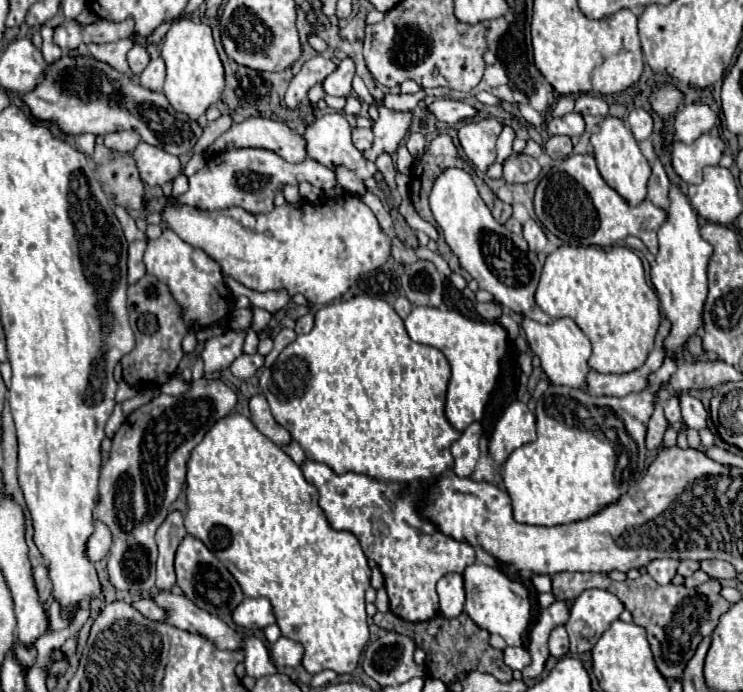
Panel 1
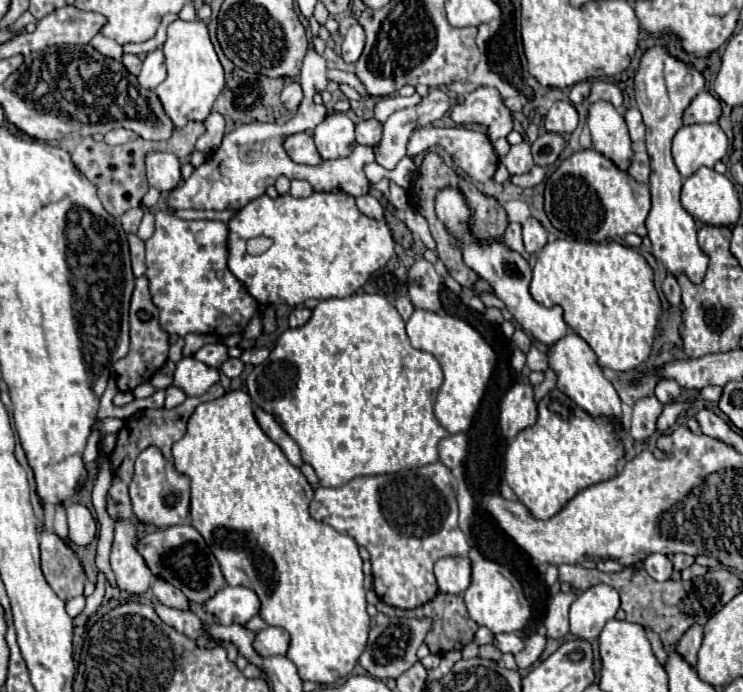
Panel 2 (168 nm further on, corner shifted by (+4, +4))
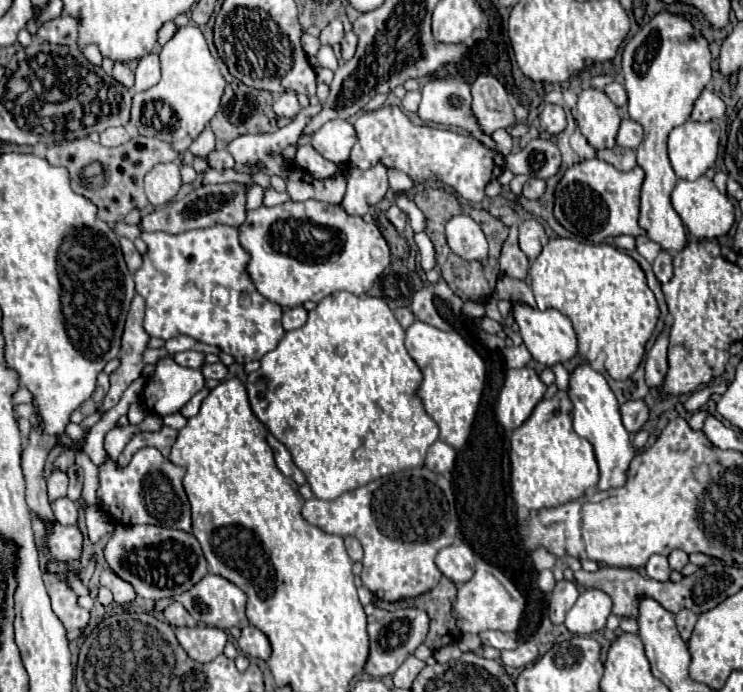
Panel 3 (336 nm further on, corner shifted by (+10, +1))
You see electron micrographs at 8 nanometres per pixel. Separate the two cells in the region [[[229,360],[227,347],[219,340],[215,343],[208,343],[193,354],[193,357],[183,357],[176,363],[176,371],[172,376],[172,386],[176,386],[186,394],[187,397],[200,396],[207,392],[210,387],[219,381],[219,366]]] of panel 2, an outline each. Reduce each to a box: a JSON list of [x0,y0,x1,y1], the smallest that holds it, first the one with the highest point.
[[193,340,229,369],[172,357,219,397]]

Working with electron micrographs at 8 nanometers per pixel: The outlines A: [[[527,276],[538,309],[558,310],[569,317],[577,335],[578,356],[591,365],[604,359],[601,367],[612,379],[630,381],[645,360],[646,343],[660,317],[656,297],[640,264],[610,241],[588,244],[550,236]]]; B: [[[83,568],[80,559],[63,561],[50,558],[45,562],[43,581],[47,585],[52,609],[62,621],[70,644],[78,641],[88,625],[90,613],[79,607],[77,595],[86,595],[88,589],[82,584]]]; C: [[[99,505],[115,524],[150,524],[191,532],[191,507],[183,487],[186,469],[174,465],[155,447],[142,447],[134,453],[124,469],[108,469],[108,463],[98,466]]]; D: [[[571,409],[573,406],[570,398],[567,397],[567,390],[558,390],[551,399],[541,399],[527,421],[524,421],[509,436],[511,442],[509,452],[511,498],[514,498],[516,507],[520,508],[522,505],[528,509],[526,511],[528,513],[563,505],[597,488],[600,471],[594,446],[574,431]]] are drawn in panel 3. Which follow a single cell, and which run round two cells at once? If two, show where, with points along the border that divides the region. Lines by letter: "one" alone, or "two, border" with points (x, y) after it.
A: one
B: two, border (44, 573), (59, 575), (77, 594)
C: one
D: one

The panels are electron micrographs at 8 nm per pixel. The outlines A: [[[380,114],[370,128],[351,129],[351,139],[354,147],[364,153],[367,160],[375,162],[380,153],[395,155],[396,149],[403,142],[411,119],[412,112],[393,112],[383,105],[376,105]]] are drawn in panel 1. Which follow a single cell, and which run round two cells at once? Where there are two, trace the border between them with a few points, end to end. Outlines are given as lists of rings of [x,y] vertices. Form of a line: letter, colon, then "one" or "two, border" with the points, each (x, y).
A: two, border (371, 126), (374, 136), (373, 141), (364, 152)

